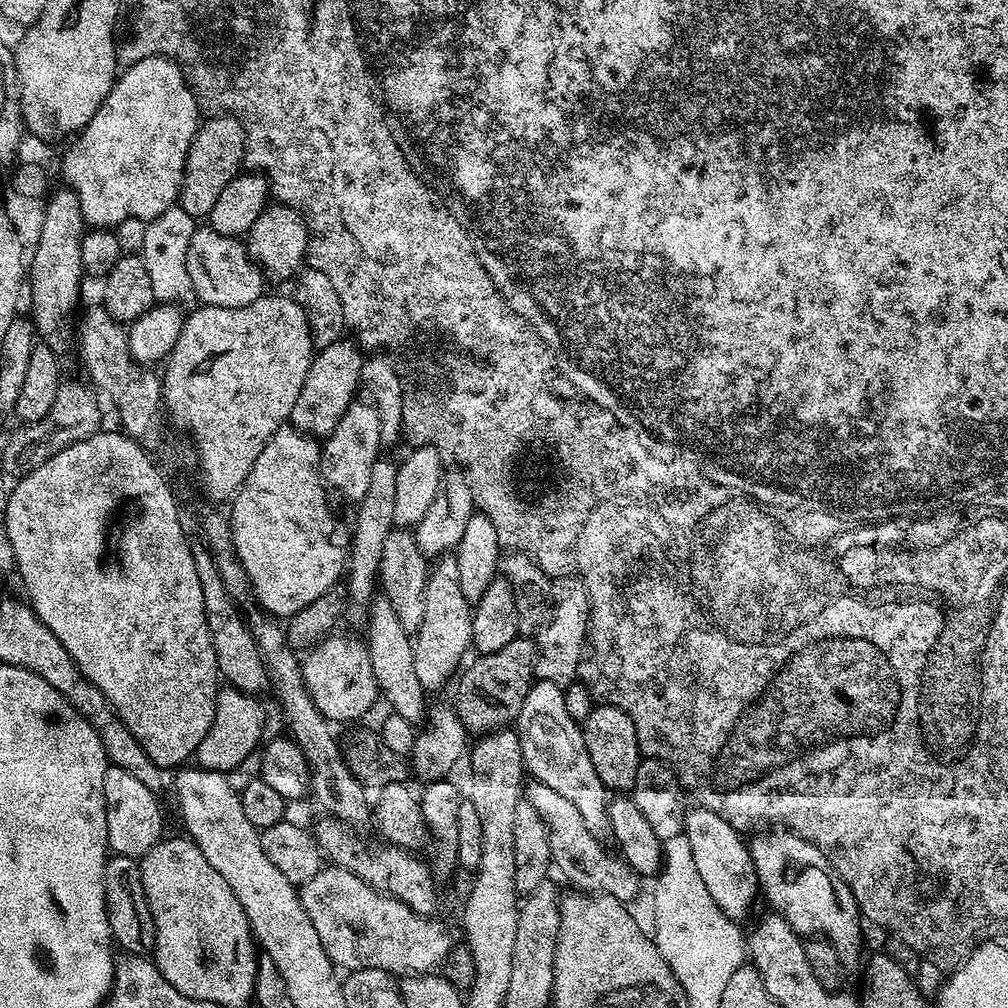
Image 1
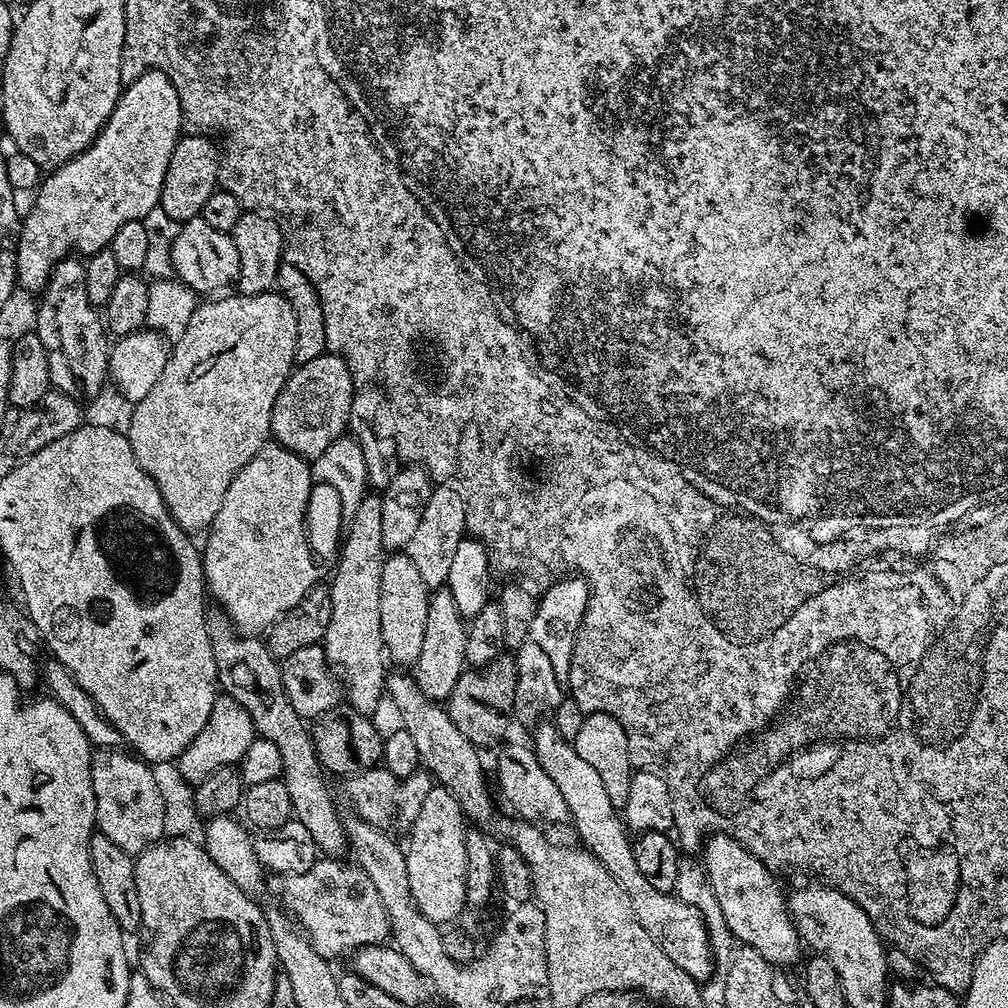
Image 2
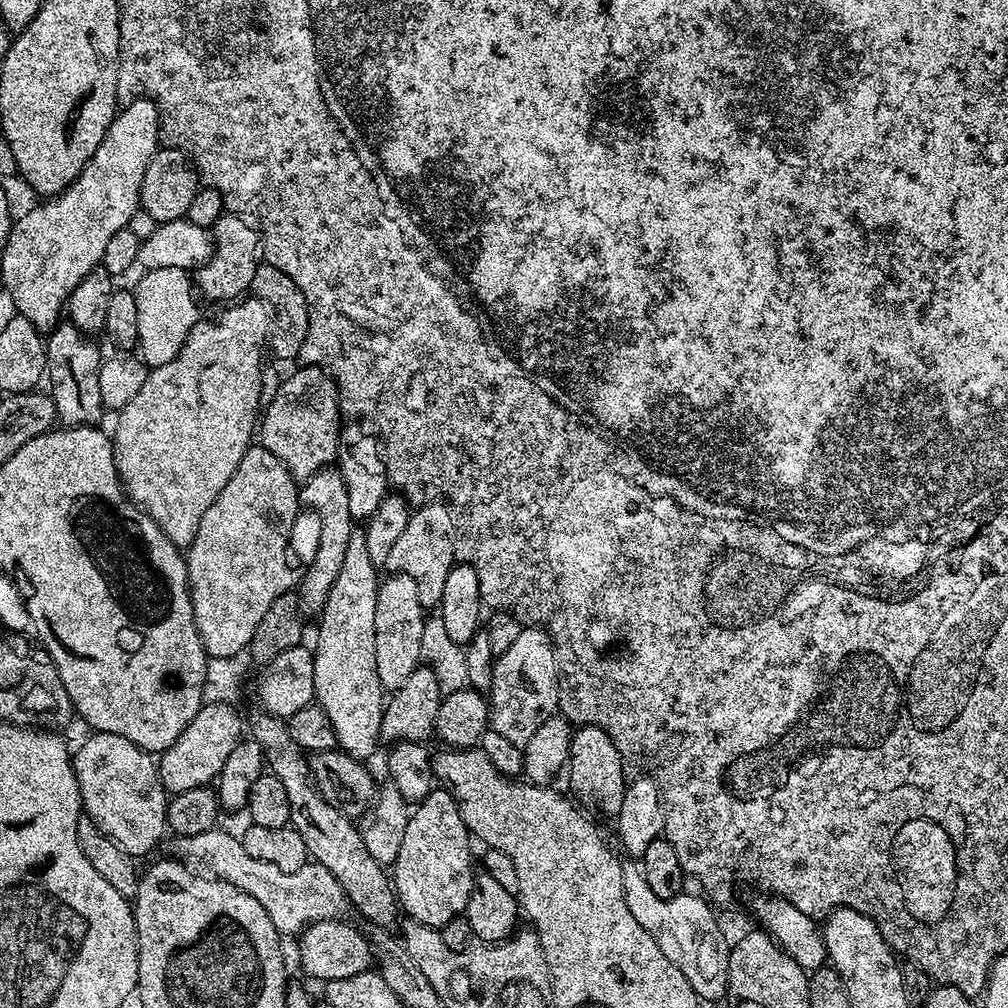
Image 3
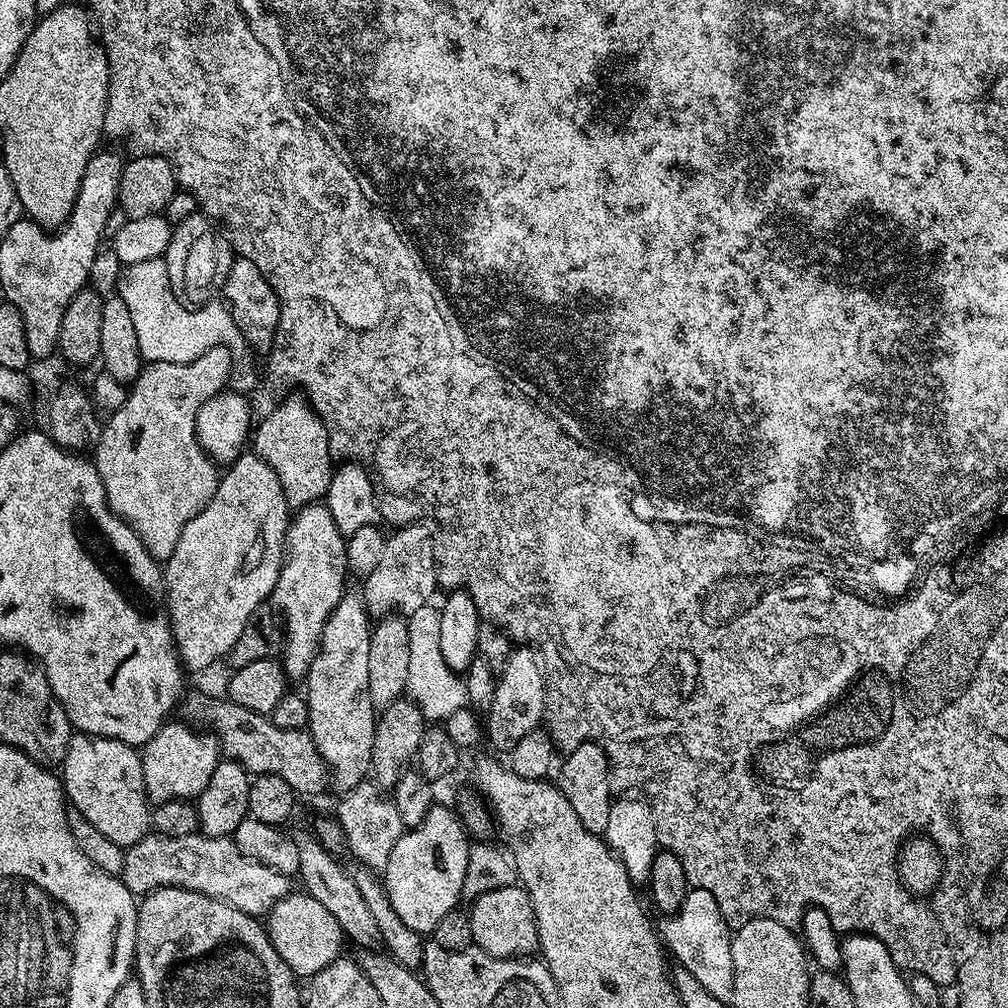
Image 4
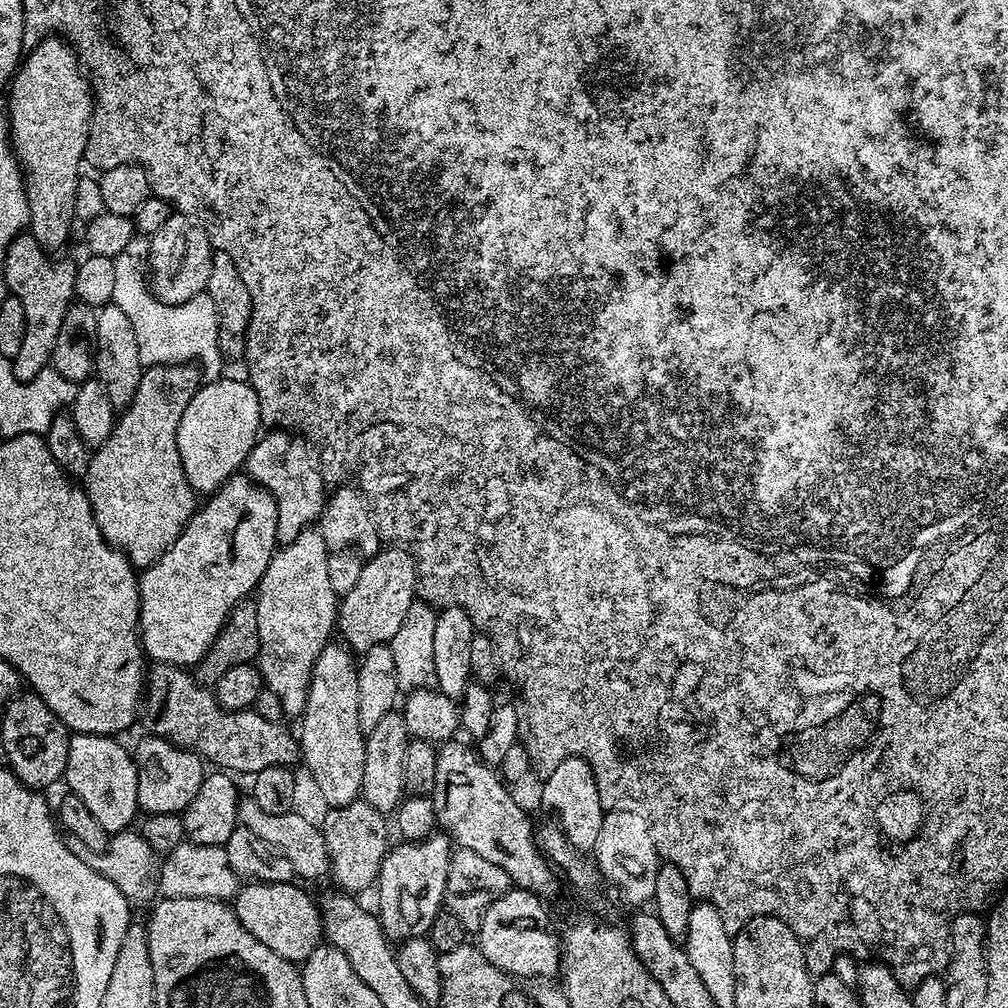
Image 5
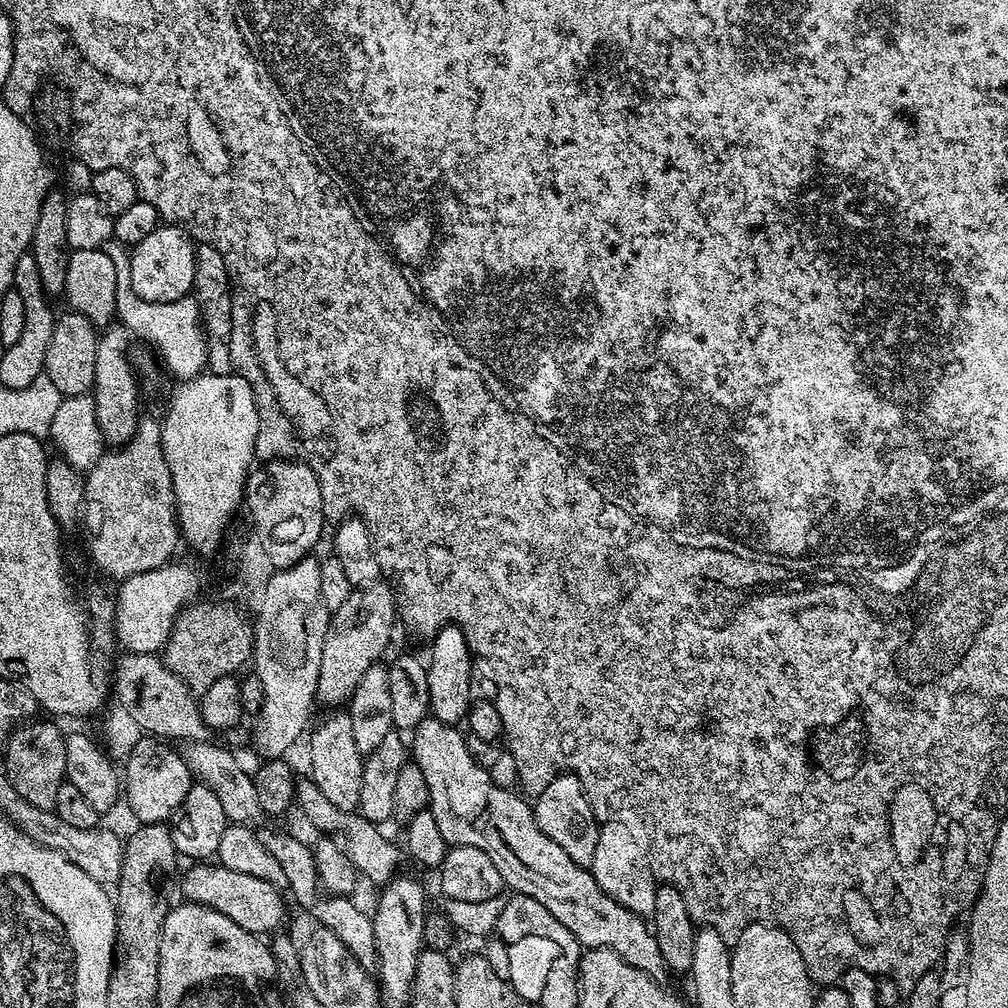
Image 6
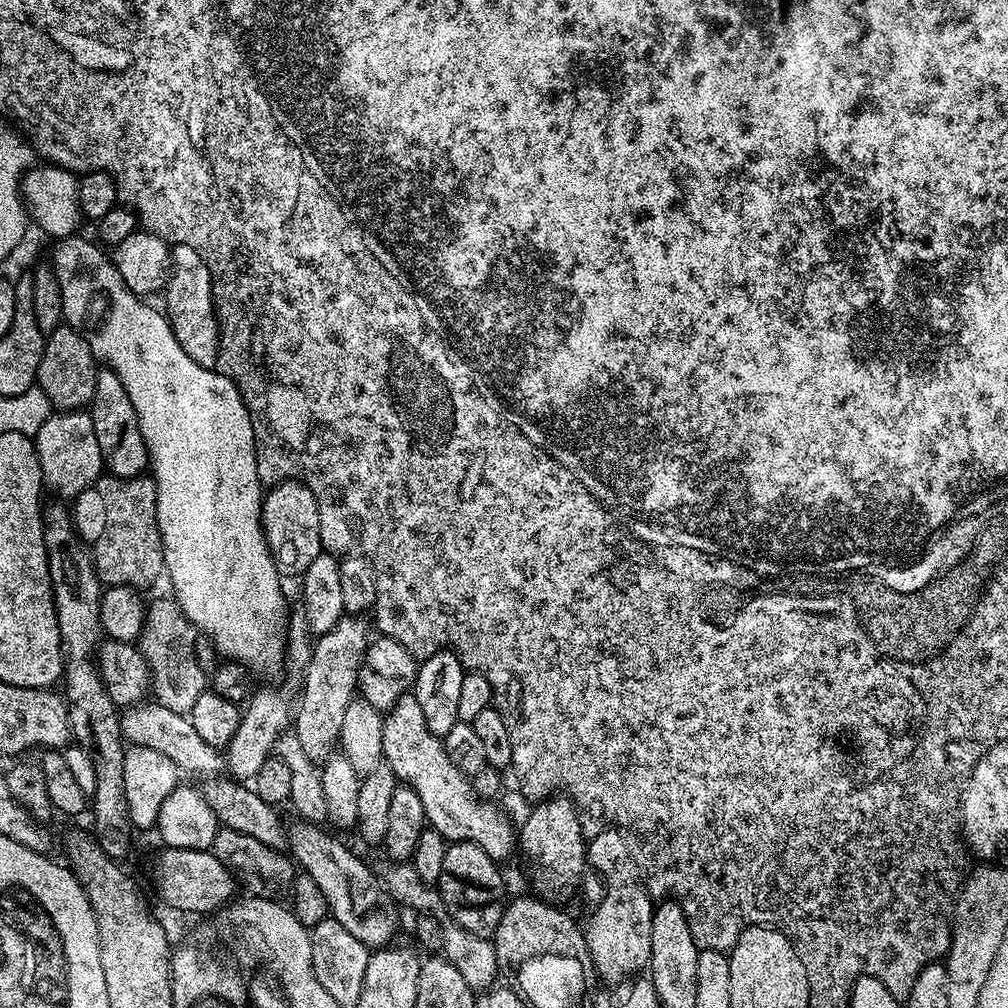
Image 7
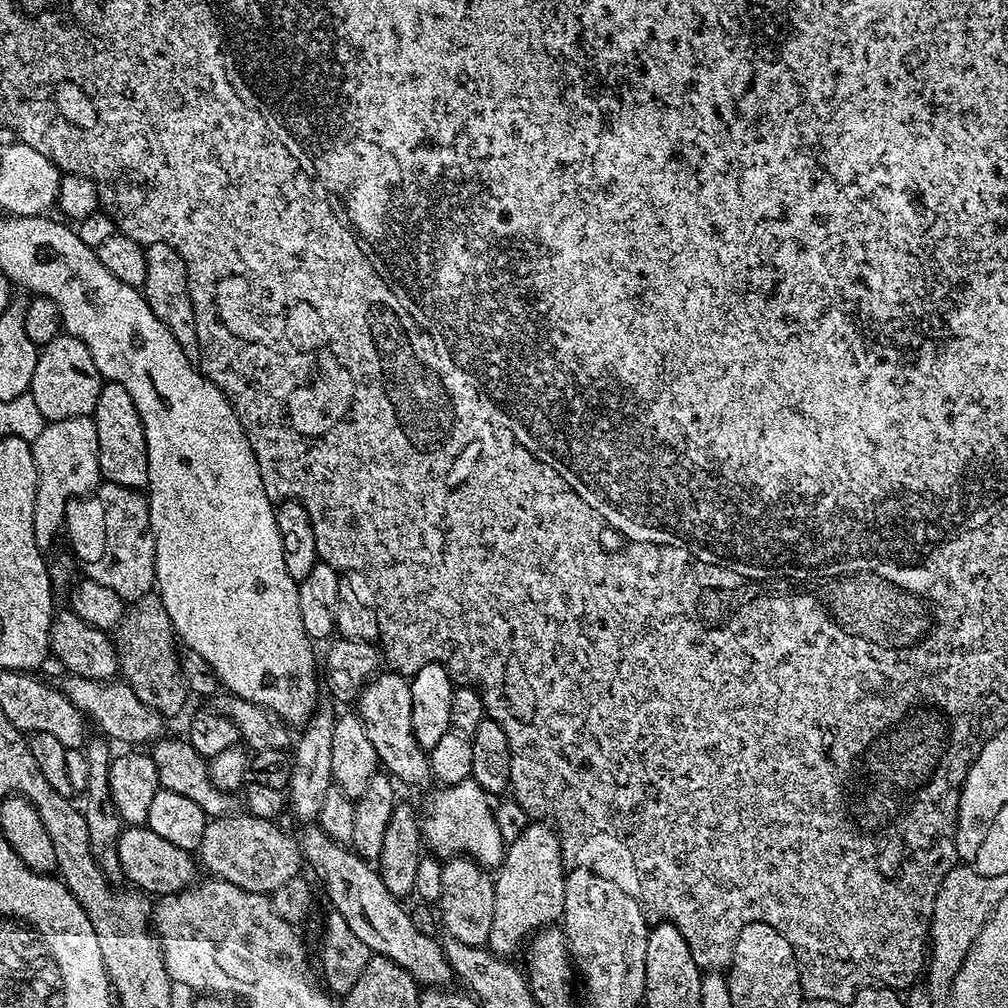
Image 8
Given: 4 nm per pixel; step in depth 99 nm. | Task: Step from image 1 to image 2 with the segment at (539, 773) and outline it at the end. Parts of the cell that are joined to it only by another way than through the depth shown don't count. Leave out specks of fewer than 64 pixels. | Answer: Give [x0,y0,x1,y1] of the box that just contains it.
[530,722,714,982]

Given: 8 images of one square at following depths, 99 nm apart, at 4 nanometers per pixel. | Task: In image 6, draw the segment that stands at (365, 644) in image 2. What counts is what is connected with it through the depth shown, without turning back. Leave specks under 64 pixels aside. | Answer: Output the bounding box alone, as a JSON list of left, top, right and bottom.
[308,710,364,812]

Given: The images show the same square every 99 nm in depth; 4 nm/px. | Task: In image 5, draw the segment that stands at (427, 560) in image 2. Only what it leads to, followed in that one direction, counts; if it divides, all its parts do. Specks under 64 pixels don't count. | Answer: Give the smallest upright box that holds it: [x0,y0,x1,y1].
[339,546,417,654]

